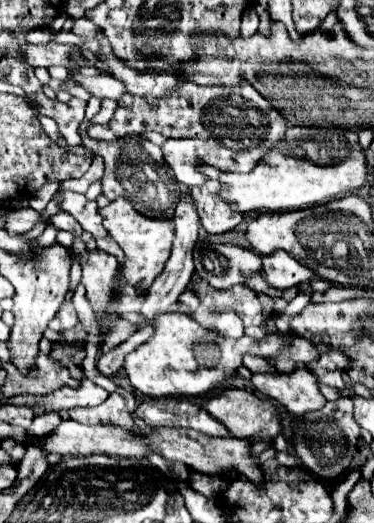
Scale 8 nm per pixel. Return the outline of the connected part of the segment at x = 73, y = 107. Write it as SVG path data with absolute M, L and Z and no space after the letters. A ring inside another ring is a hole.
M76 97L71 98L67 103L50 101L50 99L42 99L42 101L46 101L42 105L44 115L56 121L58 131L64 135L68 145L82 145L82 139L78 135L78 125L84 119L86 101Z

